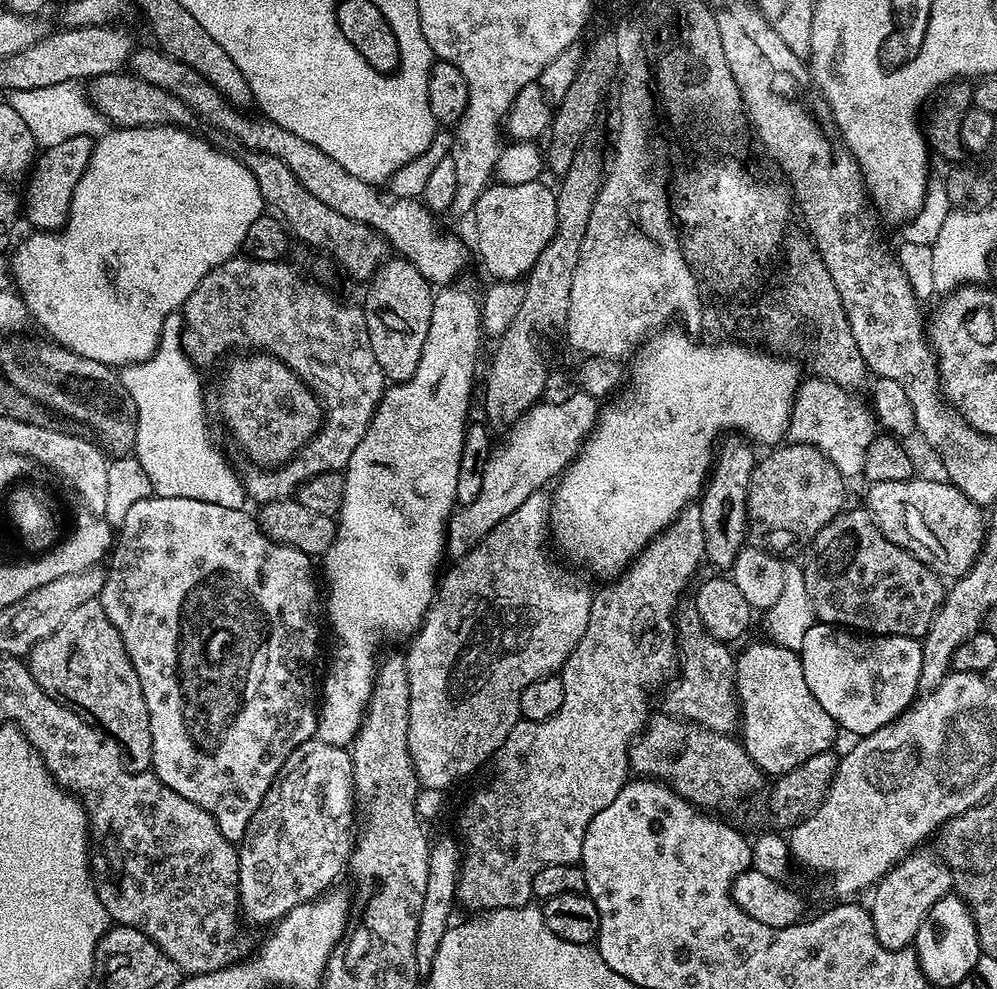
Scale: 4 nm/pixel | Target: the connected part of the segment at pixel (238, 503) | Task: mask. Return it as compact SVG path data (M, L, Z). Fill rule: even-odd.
M165 327L160 336L160 345L155 356L141 364L127 365L119 373L120 384L136 407L136 446L134 457L142 464L149 476L150 486L155 495L162 498L198 498L198 502L214 502L214 506L244 508L246 493L244 481L223 456L212 445L208 437L208 420L204 417L204 388L200 385L200 375L191 360L180 347L180 332Z

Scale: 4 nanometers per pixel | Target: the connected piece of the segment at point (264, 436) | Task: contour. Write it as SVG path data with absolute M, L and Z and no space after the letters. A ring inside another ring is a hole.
M236 354L228 362L228 369L220 380L220 416L224 419L229 434L236 439L237 446L256 463L253 465L264 470L278 468L292 459L320 431L324 409L316 399L315 392L299 376L295 376L277 356Z

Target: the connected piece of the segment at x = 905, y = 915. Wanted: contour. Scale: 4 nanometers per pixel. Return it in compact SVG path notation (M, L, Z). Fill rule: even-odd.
M916 850L895 864L871 889L870 911L874 922L874 934L886 950L902 950L915 945L916 935L930 914L930 906L953 891L952 871L939 855Z

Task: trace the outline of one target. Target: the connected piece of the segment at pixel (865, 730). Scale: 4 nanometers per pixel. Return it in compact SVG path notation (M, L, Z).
M815 622L806 632L806 636L798 647L800 653L800 661L802 662L802 674L806 674L806 686L810 686L810 694L814 694L814 698L818 698L822 710L826 710L826 714L830 714L830 718L834 718L834 722L844 731L853 732L853 737L869 736L878 730L887 728L893 720L897 720L900 715L907 712L917 699L918 693L921 691L920 675L922 674L922 643L919 639L910 636L873 636L871 634L857 634L852 630L841 630L835 624L821 624Z

